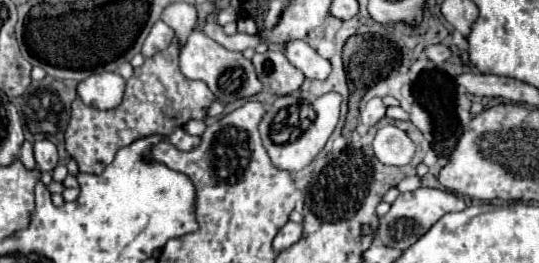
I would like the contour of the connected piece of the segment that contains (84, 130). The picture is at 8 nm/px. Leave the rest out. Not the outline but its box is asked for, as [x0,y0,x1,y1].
[64,39,216,173]

